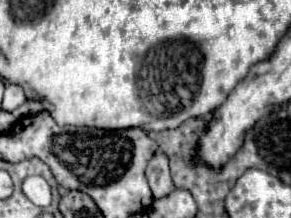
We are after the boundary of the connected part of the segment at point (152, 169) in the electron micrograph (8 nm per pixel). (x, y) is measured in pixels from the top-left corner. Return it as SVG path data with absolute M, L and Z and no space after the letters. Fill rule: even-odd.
M154 155L146 167L146 179L152 189L154 199L166 197L166 193L174 191L172 179L170 179L170 169L168 169L168 159L166 155Z

